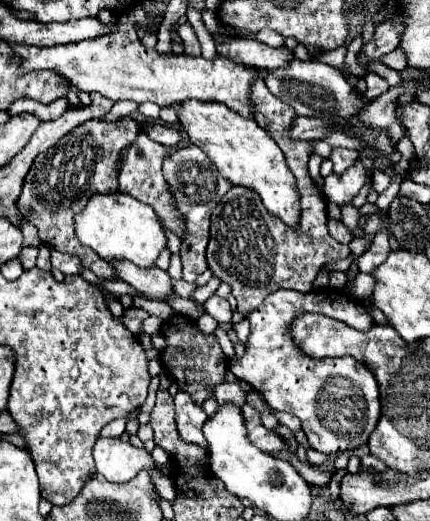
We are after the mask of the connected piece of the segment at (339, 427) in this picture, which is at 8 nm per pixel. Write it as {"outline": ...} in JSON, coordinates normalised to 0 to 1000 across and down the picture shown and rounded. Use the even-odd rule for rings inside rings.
{"outline":[[[751,553],[719,564],[695,564],[691,557],[644,557],[612,576],[602,595],[588,595],[574,607],[584,622],[574,672],[560,687],[542,687],[542,695],[533,695],[533,710],[612,756],[630,783],[691,798],[705,814],[719,856],[751,871],[821,864],[858,845],[886,795],[877,729],[849,699],[816,683],[728,691],[700,672],[686,672],[677,622],[705,599],[742,599],[802,618],[826,633],[853,637],[867,626],[867,610],[840,580],[821,576],[821,568],[807,560],[779,560],[779,553]]]}

